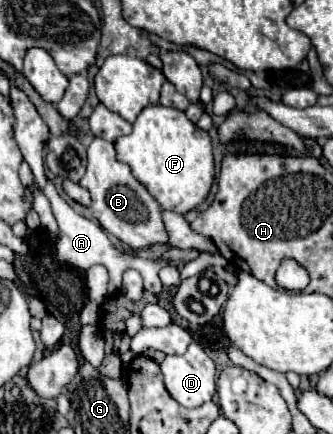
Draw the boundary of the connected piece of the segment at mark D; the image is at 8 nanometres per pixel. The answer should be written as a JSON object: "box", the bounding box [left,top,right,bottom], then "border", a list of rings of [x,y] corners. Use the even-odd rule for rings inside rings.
{"box":[162,343,216,407],"border":[[[192,343],[184,355],[166,357],[162,367],[168,393],[184,407],[200,407],[216,391],[216,367],[206,351]]]}

